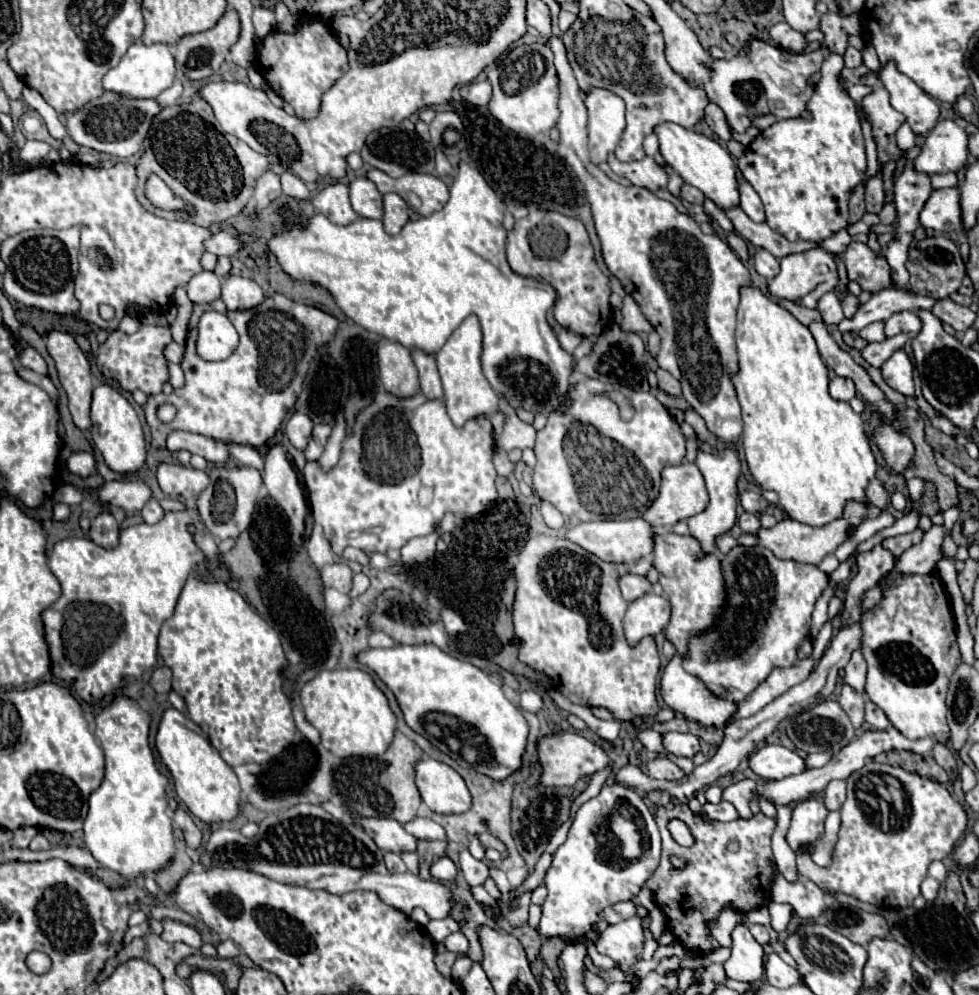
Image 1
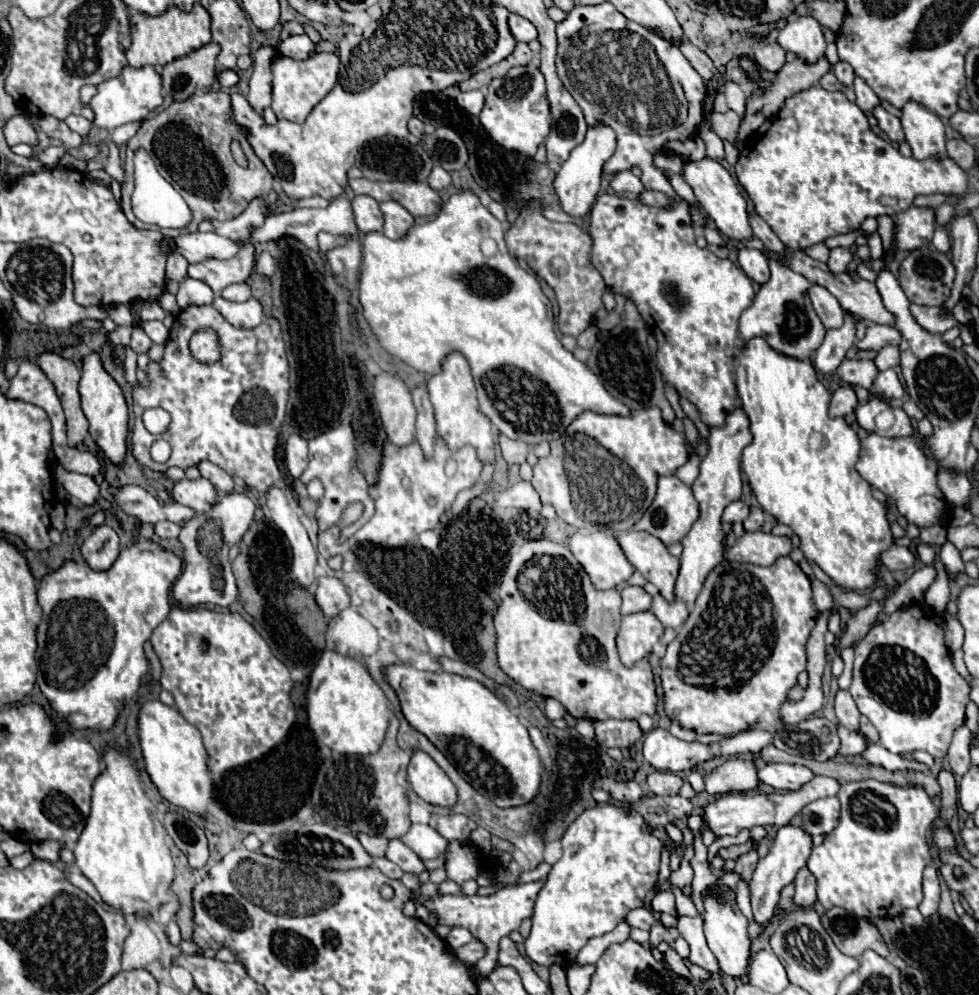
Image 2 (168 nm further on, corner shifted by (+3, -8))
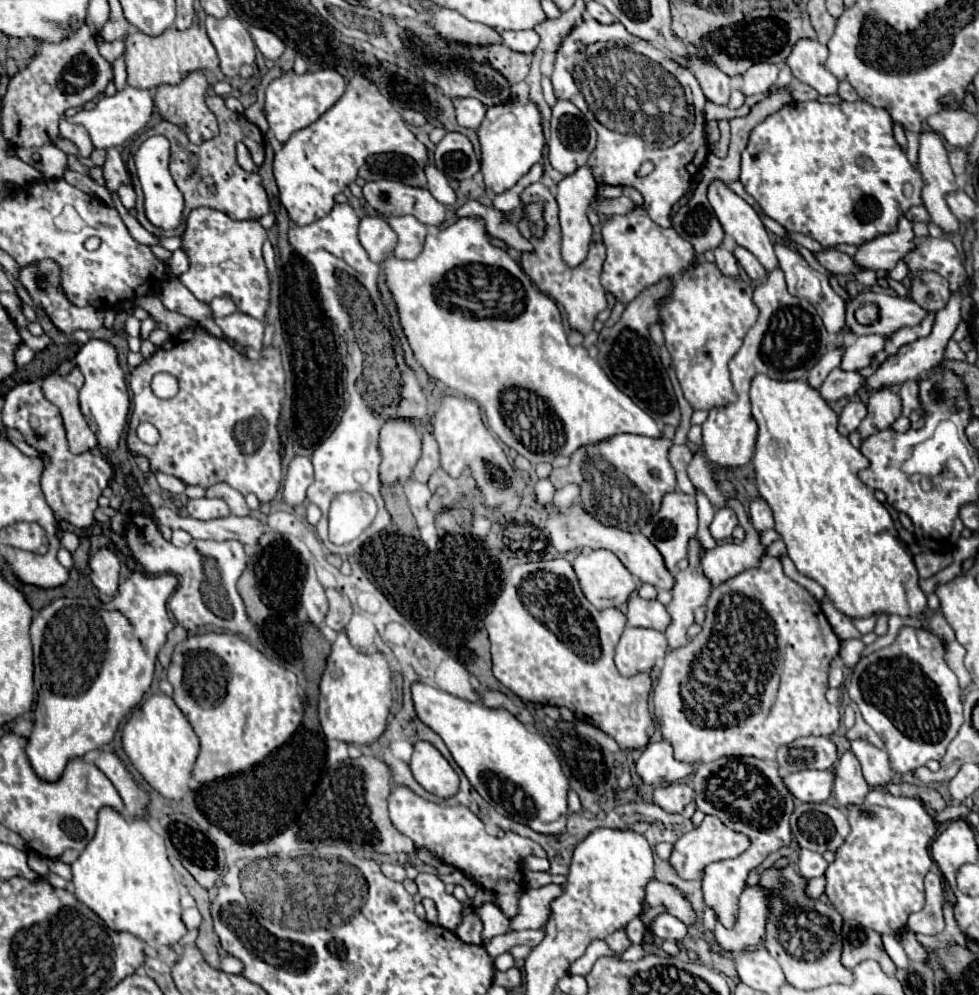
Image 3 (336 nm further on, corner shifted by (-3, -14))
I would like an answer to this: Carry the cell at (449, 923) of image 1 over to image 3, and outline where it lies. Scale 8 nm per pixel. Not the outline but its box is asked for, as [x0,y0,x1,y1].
[455,912,483,944]

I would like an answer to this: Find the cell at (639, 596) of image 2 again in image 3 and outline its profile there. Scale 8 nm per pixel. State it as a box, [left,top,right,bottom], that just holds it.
[627,594,671,632]

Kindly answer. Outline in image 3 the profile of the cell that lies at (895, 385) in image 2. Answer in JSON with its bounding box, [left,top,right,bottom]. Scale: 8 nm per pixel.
[859,390,901,440]

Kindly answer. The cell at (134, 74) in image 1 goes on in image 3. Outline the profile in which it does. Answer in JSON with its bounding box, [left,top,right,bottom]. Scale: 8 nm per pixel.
[73,88,153,150]

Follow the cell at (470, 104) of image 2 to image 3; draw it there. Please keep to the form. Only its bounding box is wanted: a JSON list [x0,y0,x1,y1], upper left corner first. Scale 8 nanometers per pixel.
[455,98,485,130]

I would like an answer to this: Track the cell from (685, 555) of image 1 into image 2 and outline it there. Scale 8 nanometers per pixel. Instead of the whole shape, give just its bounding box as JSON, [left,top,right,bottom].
[615,532,679,602]

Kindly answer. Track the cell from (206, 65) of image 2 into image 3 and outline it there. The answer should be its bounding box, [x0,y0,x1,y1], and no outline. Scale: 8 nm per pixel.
[153,70,219,144]

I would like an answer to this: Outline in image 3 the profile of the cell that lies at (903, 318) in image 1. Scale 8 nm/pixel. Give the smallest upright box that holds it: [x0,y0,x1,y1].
[839,334,885,372]

